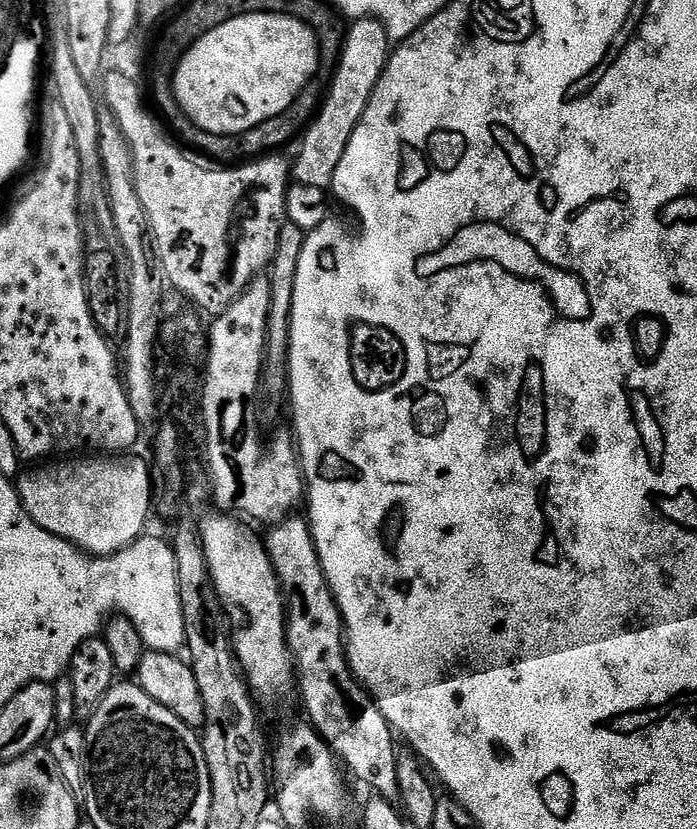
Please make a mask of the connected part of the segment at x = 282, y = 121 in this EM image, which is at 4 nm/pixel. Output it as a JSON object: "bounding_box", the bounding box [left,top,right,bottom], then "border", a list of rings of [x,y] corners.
{"bounding_box":[150,87,318,162],"border":[[[171,87],[164,90],[152,88],[150,94],[156,99],[157,109],[155,108],[155,111],[158,113],[159,119],[163,121],[189,149],[197,148],[198,151],[205,152],[208,156],[213,156],[213,158],[216,159],[213,161],[216,162],[251,162],[257,158],[263,157],[265,154],[275,153],[277,150],[280,150],[283,144],[290,143],[292,139],[295,141],[297,137],[307,129],[318,108],[318,96],[316,100],[316,96],[312,91],[313,89],[311,87],[303,88],[300,92],[300,97],[286,110],[282,110],[282,114],[278,114],[274,118],[270,118],[250,130],[239,132],[236,136],[219,136],[218,134],[207,132],[198,127],[198,125],[180,109],[180,104],[176,100]]]}

